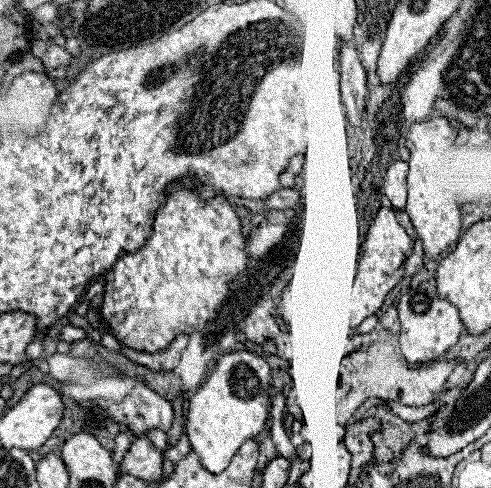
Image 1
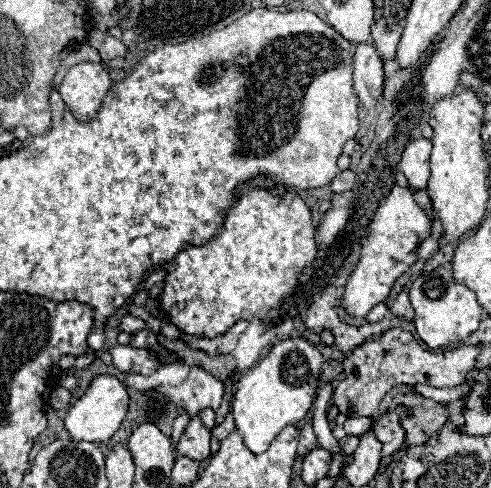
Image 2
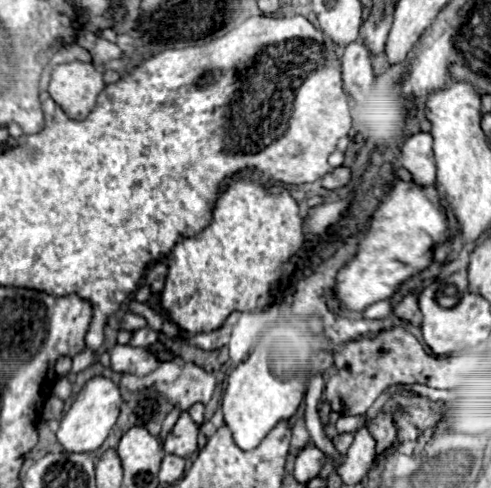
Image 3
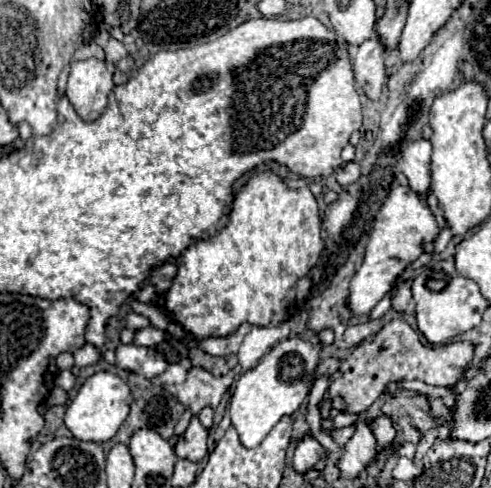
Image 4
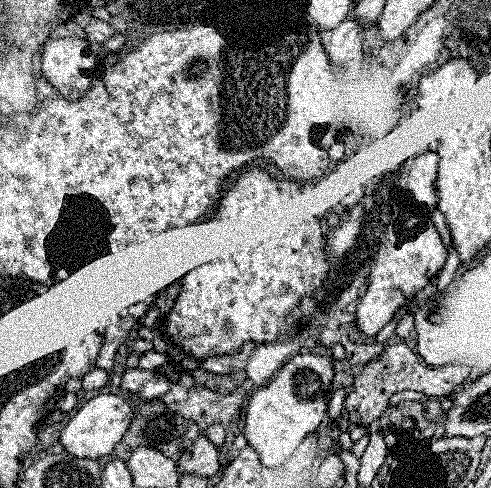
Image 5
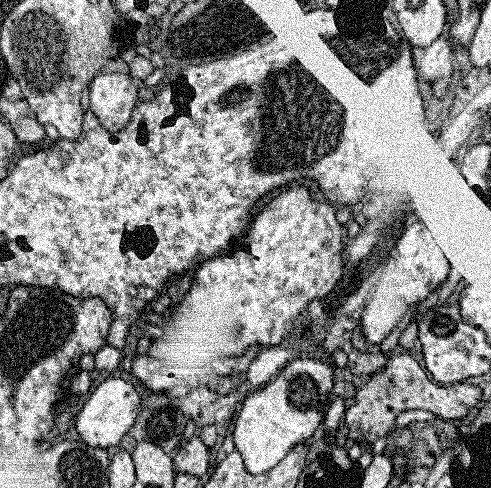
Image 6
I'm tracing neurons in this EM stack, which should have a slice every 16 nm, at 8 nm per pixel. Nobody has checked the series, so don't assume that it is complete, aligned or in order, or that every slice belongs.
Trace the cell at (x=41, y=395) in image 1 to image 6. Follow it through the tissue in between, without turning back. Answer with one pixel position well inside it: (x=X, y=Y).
(x=108, y=414)

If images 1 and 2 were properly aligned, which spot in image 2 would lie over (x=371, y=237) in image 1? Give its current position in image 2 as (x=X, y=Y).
(x=379, y=217)

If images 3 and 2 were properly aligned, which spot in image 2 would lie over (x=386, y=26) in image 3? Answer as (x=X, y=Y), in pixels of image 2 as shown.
(x=399, y=29)

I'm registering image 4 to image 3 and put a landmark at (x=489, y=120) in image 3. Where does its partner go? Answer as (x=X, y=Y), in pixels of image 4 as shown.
(x=490, y=127)

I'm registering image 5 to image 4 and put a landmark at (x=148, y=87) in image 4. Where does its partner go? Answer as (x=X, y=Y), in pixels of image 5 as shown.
(x=141, y=68)

